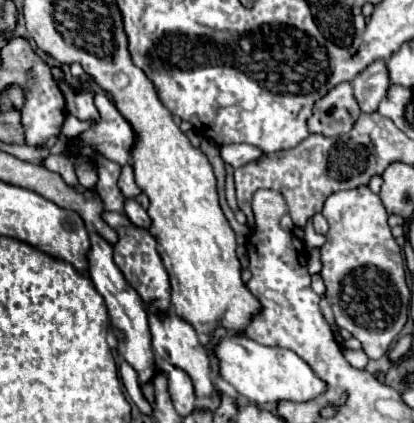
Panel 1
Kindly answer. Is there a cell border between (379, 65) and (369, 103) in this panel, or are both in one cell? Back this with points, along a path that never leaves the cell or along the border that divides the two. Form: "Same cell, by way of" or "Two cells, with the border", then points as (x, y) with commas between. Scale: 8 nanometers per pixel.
Same cell, by way of (383, 75)

